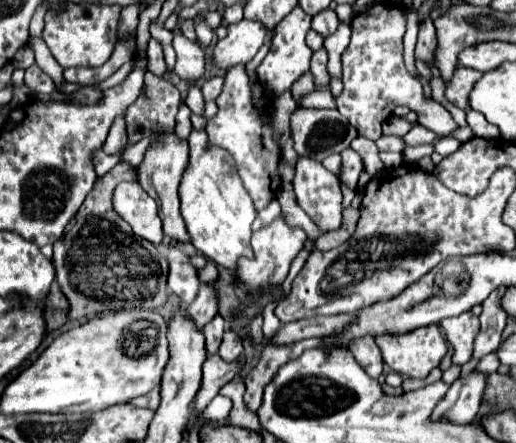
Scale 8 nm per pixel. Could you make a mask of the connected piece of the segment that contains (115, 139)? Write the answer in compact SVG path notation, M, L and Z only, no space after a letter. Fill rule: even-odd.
M117 116L113 126L111 126L111 134L107 136L107 142L103 146L105 154L117 154L129 148L129 136L127 136L127 124L125 124L125 116Z

